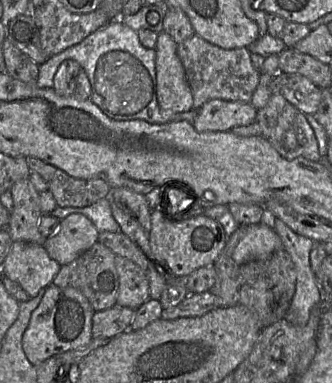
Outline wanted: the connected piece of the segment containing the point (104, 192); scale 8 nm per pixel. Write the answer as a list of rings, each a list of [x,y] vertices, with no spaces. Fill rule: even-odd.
[[[34,157],[26,158],[30,171],[37,172],[48,185],[58,207],[83,208],[90,206],[103,198],[110,198],[111,186],[104,178],[77,179],[71,177],[59,168]]]

